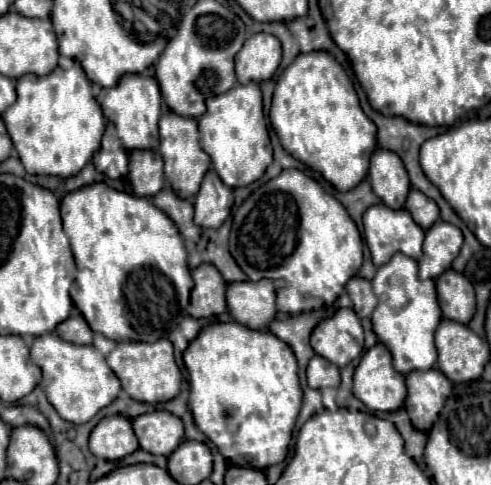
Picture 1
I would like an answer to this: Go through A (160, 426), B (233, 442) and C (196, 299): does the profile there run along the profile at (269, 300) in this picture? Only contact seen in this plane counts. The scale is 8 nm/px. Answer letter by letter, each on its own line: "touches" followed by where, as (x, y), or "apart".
A: apart
B: touches (248, 326)
C: touches (225, 297)

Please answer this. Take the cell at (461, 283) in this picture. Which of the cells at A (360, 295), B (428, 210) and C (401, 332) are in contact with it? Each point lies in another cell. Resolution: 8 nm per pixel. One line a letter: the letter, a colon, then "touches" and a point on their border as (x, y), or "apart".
A: apart
B: apart
C: touches (437, 300)

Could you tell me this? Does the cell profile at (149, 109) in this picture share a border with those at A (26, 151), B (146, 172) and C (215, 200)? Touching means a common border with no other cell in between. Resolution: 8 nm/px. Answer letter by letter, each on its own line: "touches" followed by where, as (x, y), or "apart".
A: touches (101, 107)
B: touches (142, 148)
C: apart

